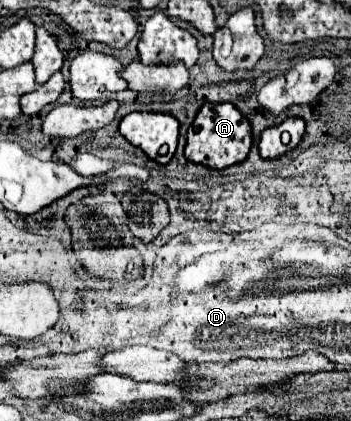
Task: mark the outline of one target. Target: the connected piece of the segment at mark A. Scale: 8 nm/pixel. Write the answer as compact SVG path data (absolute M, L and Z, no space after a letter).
M207 103L207 105L203 105L203 109L197 113L193 125L189 127L185 157L191 163L199 163L209 169L225 169L225 167L245 161L245 157L249 155L249 149L251 149L249 121L231 103L221 103L221 105Z

